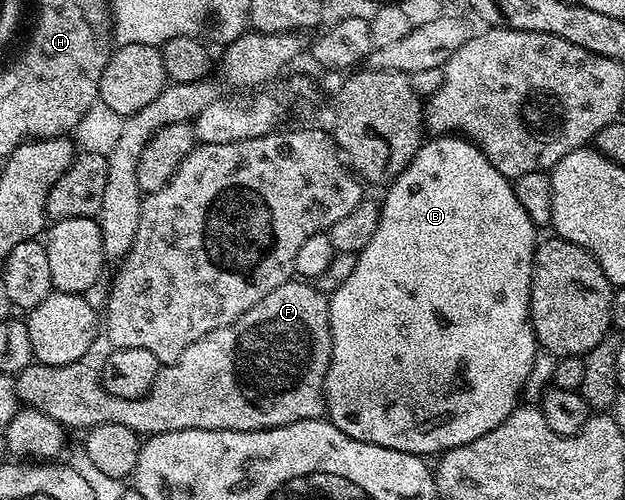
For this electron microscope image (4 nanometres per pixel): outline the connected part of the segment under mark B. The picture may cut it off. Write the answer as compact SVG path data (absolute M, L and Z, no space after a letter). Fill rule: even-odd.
M459 134L427 138L412 157L412 161L392 180L389 186L385 188L385 191L386 200L381 200L380 210L378 212L378 224L376 225L376 233L372 233L372 241L368 241L365 249L358 252L356 269L352 269L352 274L348 276L348 281L344 281L344 285L340 285L340 289L336 289L334 294L329 296L332 353L330 354L330 364L328 365L328 373L324 381L326 415L329 422L336 425L336 429L340 429L345 435L352 437L356 441L380 445L384 449L396 449L409 455L434 457L443 451L451 451L460 445L468 445L472 441L476 441L476 437L484 437L484 433L492 433L492 429L496 429L496 425L503 423L514 412L515 407L519 406L520 399L518 399L518 394L521 393L522 386L525 385L526 378L529 377L530 370L534 367L534 351L536 352L534 329L530 325L530 282L532 281L532 269L534 268L534 248L536 246L534 234L536 234L536 228L532 217L528 217L528 213L524 213L520 201L516 201L513 182L505 179L498 172L496 165L492 165L492 161L488 161L488 157L484 157L484 153L475 143L470 142L469 139L462 138Z

